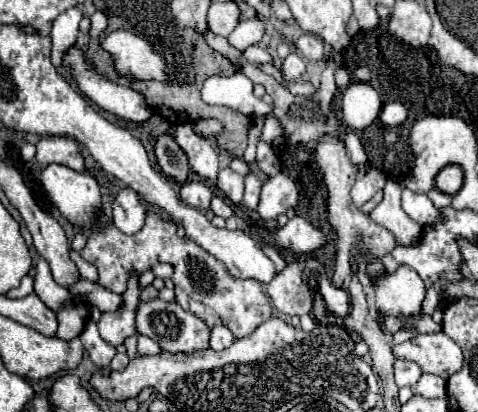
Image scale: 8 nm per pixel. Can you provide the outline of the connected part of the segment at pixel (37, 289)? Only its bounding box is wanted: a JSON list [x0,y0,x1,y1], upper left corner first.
[34,258,74,310]

